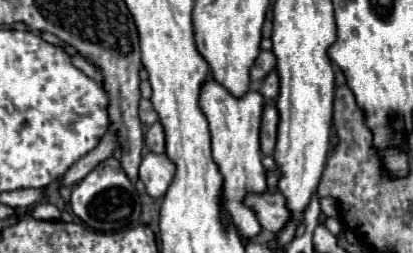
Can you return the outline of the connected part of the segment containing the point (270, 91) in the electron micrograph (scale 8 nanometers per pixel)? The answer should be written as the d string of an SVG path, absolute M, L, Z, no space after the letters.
M275 70L265 76L259 92L261 92L263 98L267 98L267 100L275 100L275 98L277 98L277 94L279 94L279 76L277 76Z

